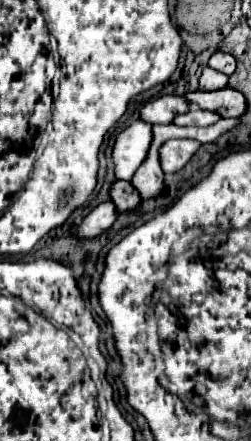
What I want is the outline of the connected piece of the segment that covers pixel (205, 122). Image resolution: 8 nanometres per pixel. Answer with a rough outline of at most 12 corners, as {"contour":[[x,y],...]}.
{"contour":[[198,107],[176,115],[176,125],[208,127],[220,119],[216,113]]}

